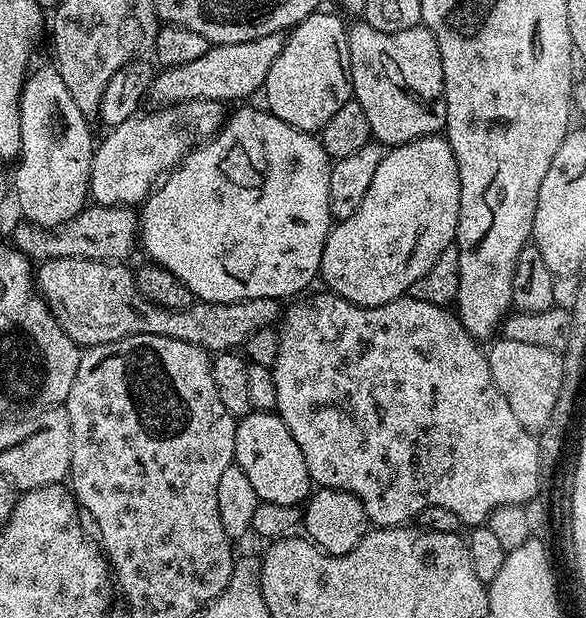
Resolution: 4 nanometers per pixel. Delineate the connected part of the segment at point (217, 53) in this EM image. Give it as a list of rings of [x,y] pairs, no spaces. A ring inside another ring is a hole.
[[[283,32],[262,35],[258,39],[250,39],[246,43],[230,43],[229,45],[212,45],[199,59],[193,59],[191,63],[182,63],[178,67],[169,69],[161,68],[155,74],[152,85],[148,89],[147,100],[156,107],[176,105],[180,101],[193,101],[194,99],[206,99],[207,101],[219,101],[240,103],[243,97],[251,93],[259,94],[264,88],[264,80],[270,71],[274,59],[284,46],[285,34]]]

